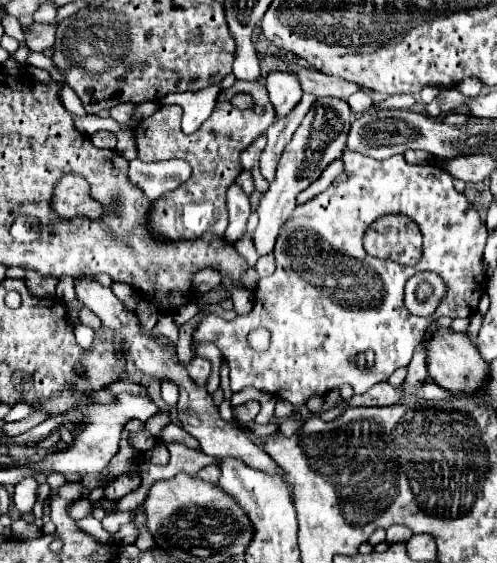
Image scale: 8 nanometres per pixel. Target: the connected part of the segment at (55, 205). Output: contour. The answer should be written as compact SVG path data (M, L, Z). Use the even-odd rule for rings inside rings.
M66 174L56 182L52 196L52 210L60 218L74 218L84 214L92 221L102 218L105 207L90 197L90 188L80 174Z

